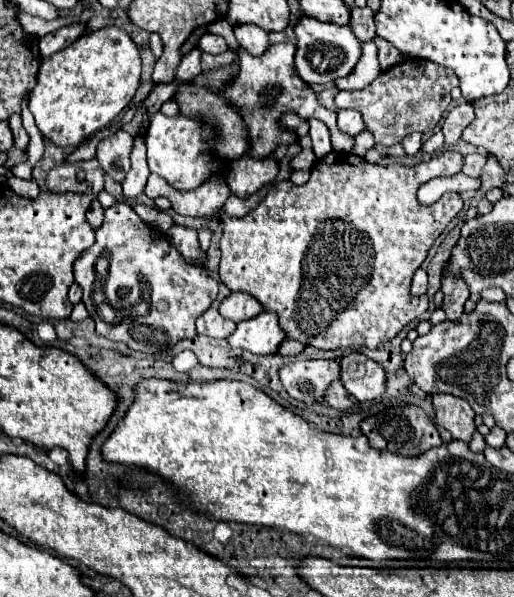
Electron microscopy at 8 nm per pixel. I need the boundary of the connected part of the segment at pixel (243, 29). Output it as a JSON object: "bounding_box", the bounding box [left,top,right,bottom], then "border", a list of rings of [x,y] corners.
{"bounding_box":[234,25,268,55],"border":[[[256,25],[234,27],[234,37],[236,37],[238,45],[252,55],[264,53],[264,47],[268,47],[268,33]]]}

